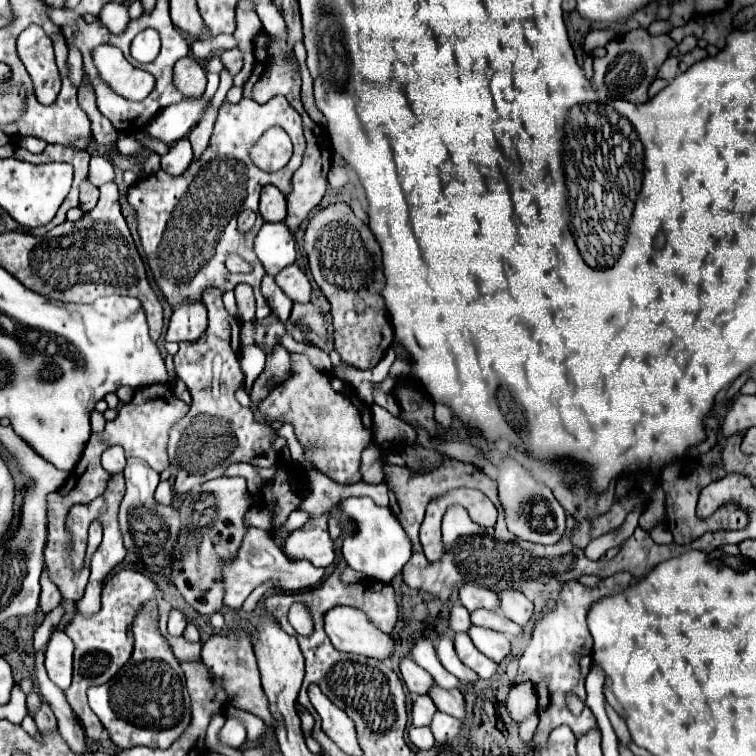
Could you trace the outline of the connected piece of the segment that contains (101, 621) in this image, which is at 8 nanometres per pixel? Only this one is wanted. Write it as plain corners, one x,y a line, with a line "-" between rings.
121,570
113,574
111,578
105,580
103,584
103,594
101,594
101,610
89,618
85,616
75,616
71,624
65,626
65,634
73,640
75,652
73,652
73,684
69,690
65,690
67,702
71,704
73,712
77,714
85,734
91,740
101,740
107,736
105,726
97,718
97,714
89,708
87,704
87,690
91,686
105,684
111,680
121,666
131,658
133,652
133,634
131,634
131,624
133,616
141,608
145,600
155,598
155,588
157,584
141,574
141,572
131,572
131,570

